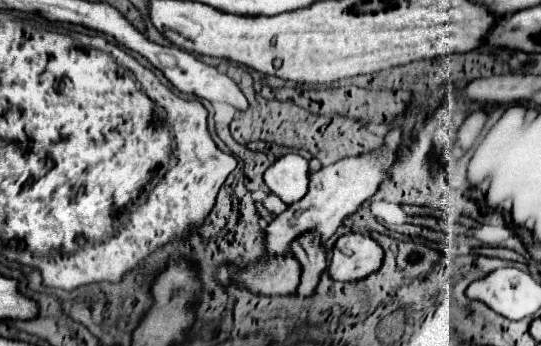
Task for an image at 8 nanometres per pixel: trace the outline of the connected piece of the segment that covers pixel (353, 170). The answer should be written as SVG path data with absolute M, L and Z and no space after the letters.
M392 130L386 134L388 148L384 148L384 156L356 156L356 158L348 158L348 160L340 160L336 164L324 166L320 172L312 174L312 184L304 200L290 204L282 214L278 214L266 226L266 254L270 258L290 256L292 240L296 240L298 236L306 232L316 232L320 236L320 242L324 244L336 232L336 228L342 224L346 216L356 212L364 200L374 196L374 192L380 186L380 180L384 180L384 164L392 160L394 150L400 142L402 142L402 132Z

